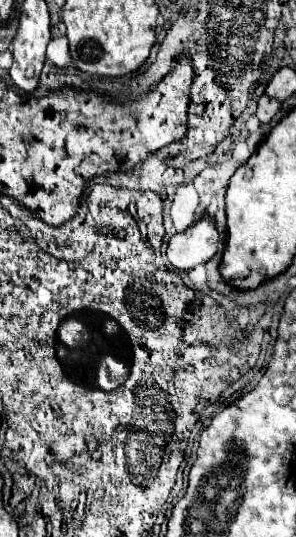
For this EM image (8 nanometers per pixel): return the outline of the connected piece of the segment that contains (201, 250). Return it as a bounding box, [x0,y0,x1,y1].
[167,214,219,270]

